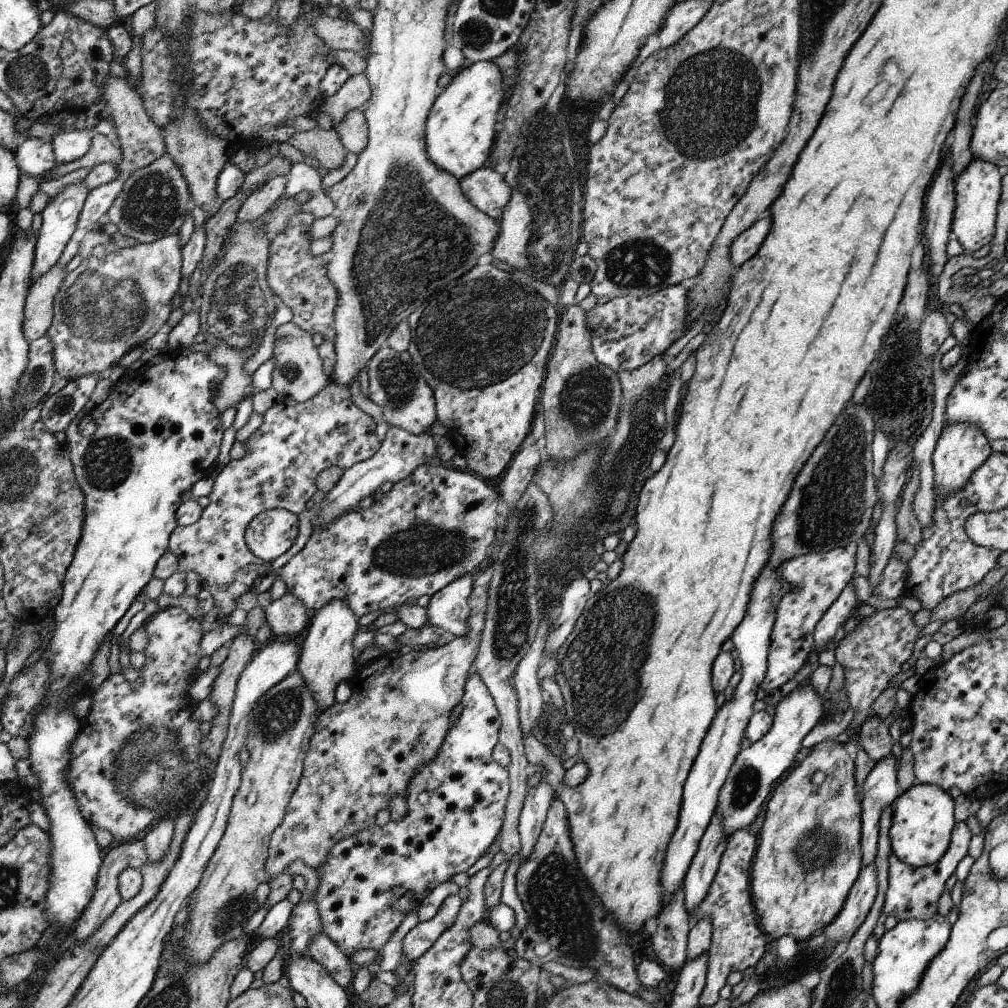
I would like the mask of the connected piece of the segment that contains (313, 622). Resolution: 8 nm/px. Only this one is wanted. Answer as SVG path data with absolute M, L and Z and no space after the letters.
M330 601L328 605L312 614L304 644L299 652L297 671L317 701L319 709L328 709L334 702L334 690L342 680L349 680L354 672L355 653L352 648L354 632L359 630L354 611L344 601Z

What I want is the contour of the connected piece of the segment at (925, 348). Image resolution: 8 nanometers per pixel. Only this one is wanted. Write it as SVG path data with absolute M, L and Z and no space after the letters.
M933 311L919 326L919 349L926 355L938 352L940 345L951 335L952 325L940 311Z

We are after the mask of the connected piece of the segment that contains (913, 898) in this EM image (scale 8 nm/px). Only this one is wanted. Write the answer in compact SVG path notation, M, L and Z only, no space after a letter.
M965 821L957 822L951 832L951 839L942 855L931 865L923 867L913 867L912 865L902 862L893 852L890 854L889 862L889 876L888 876L888 890L885 895L885 902L883 904L883 912L887 916L894 916L899 921L916 920L930 920L934 915L938 914L938 901L947 889L946 880L955 872L956 866L960 864L960 860L968 855L968 844L972 838L972 833L966 825Z

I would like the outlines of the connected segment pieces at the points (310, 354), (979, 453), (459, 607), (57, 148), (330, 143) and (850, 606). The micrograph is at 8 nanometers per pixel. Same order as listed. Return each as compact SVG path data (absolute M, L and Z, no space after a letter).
M290 321L281 324L274 336L271 387L277 392L278 398L294 399L297 403L310 400L330 382L330 375L323 369L323 362L319 350L314 346L312 334Z
M965 422L946 425L941 431L931 456L936 498L947 497L950 493L960 490L969 481L974 470L982 466L992 451L987 436L979 426Z
M472 573L452 581L431 598L427 608L427 624L450 634L453 638L468 634L470 606L468 596L473 592Z
M72 131L49 135L53 144L56 163L68 163L81 158L88 152L94 131Z
M318 126L310 131L296 132L294 136L283 140L300 149L305 156L316 158L323 174L340 168L346 160L346 148L335 128L327 131Z
M850 582L816 625L813 637L818 652L826 650L826 644L834 638L836 630L845 624L858 604L859 601Z

